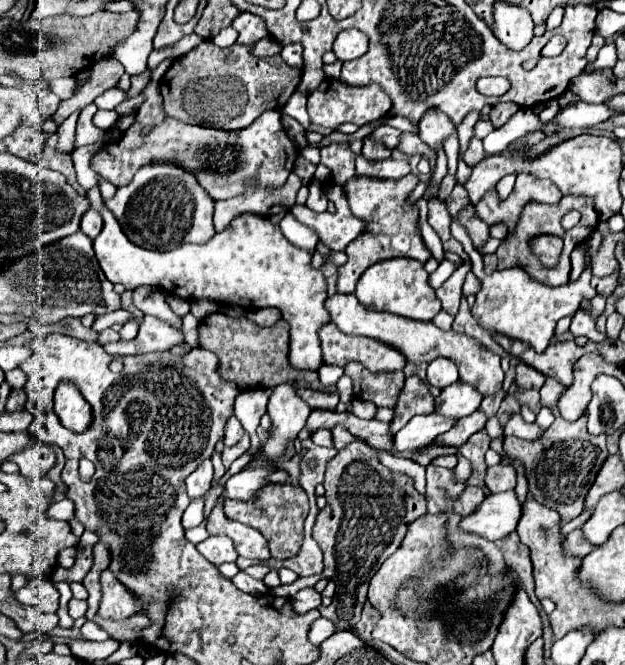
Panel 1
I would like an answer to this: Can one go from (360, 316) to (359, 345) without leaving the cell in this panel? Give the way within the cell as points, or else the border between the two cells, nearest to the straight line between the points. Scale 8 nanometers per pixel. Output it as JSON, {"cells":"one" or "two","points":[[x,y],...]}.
{"cells":"two","points":[[332,321],[345,334],[368,336],[370,339],[380,340],[382,343],[388,344],[391,348],[402,352],[402,355],[404,355],[408,362]]}

